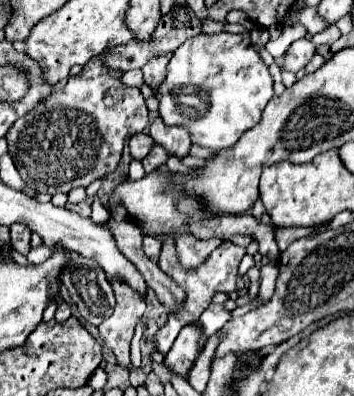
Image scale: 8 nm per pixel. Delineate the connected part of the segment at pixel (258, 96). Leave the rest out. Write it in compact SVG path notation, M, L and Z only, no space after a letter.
M215 33L215 35L199 35L193 37L191 41L185 41L173 53L167 65L167 75L159 85L159 89L155 89L153 93L159 99L159 117L163 119L165 125L179 125L189 131L191 141L195 145L221 151L235 145L235 141L239 141L239 137L247 129L259 123L265 105L273 97L273 79L269 75L267 65L253 49L249 33L241 35Z

